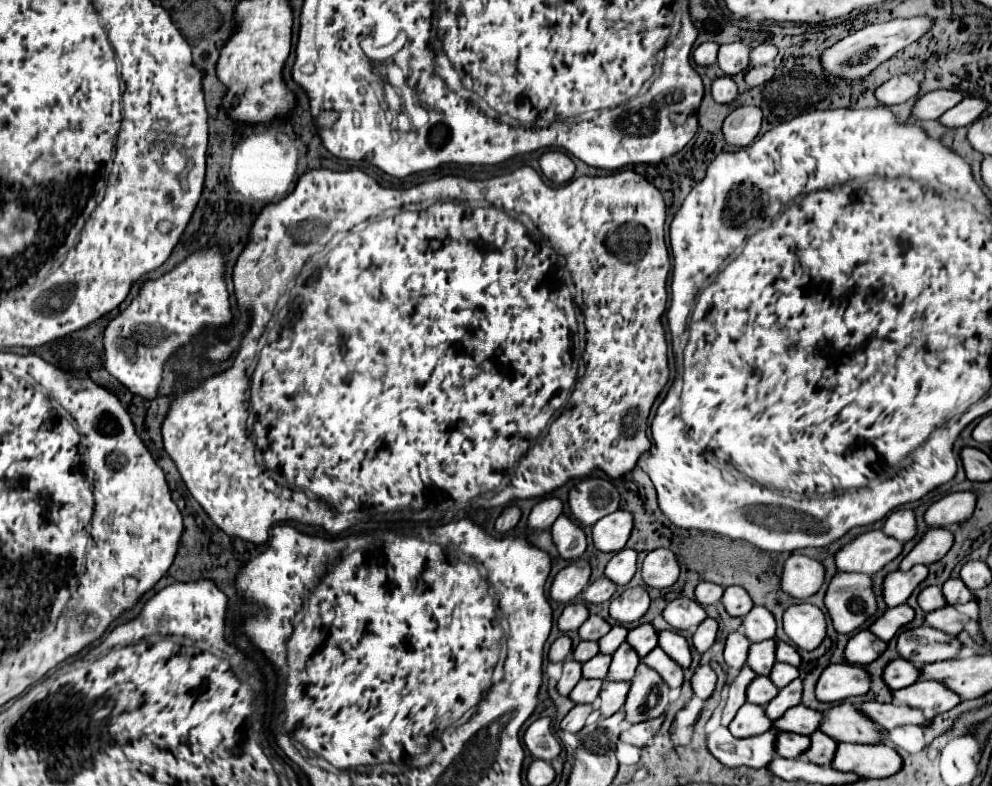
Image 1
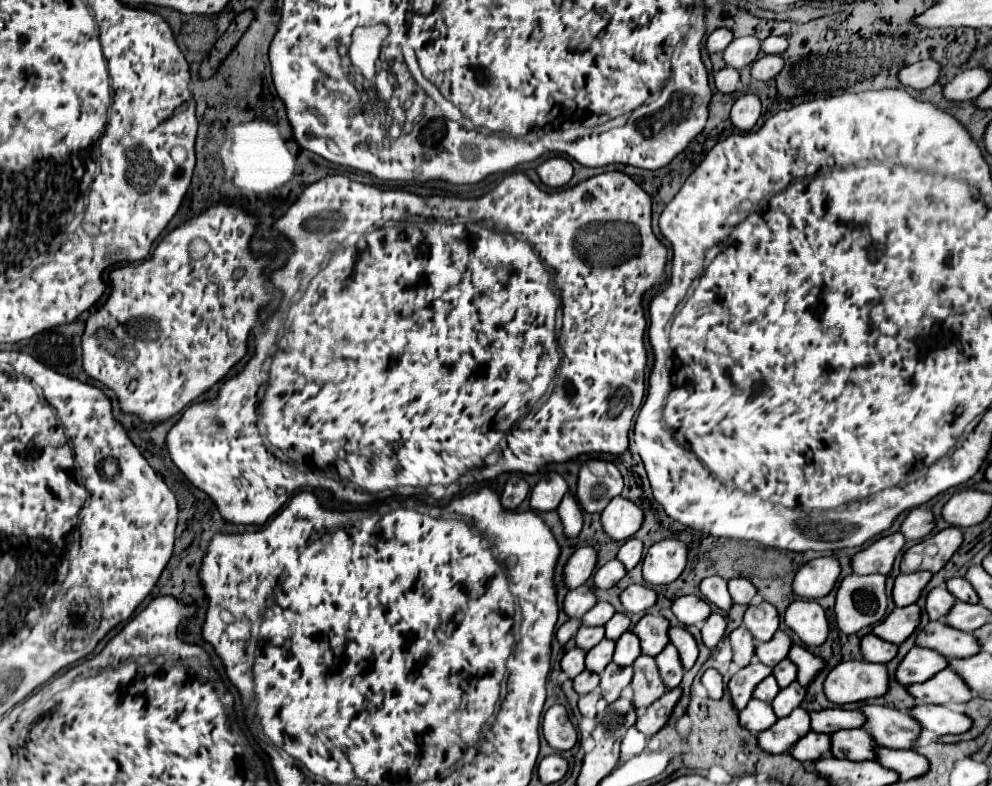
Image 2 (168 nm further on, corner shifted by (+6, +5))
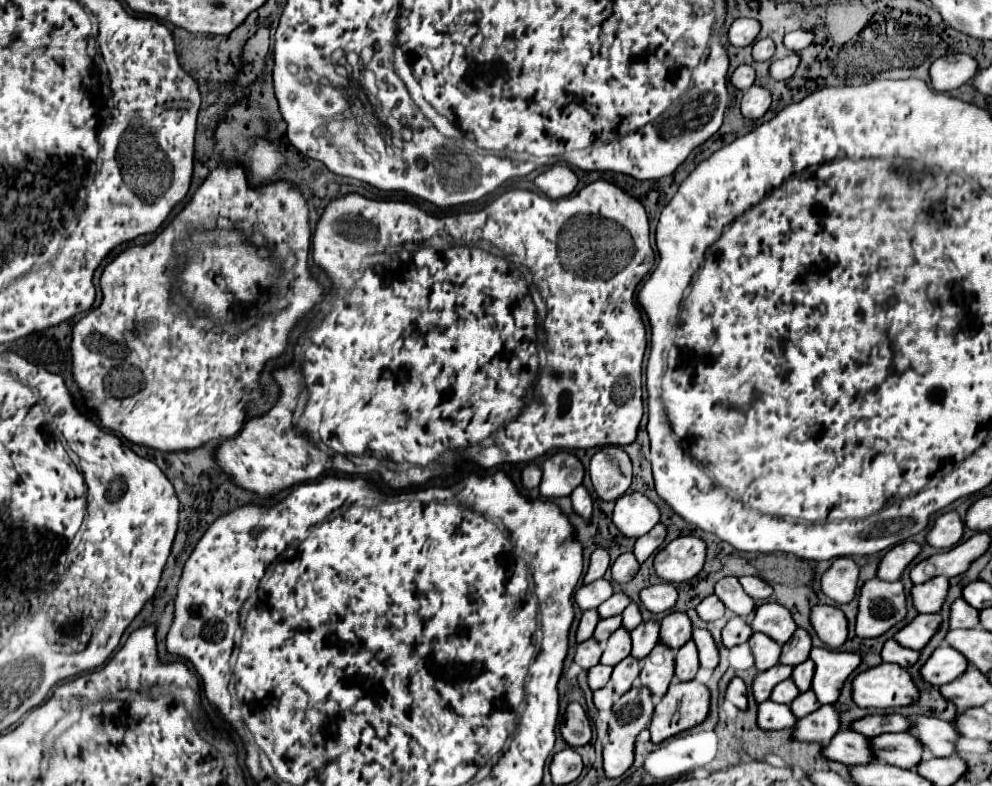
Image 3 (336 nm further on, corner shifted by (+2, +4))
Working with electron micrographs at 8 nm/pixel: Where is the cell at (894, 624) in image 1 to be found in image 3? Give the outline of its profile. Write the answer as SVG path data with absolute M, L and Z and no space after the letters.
M937 613L935 615L917 615L909 625L905 625L895 635L895 639L909 649L921 651L931 641L931 637L939 631L939 625L941 625L941 615L937 615Z

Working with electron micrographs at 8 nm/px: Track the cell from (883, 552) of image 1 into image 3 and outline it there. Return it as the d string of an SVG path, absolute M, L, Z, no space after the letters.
M905 541L899 543L897 547L893 547L879 563L879 571L877 577L885 579L885 581L897 581L901 579L903 571L909 567L909 563L921 553L921 545L913 543L913 541Z

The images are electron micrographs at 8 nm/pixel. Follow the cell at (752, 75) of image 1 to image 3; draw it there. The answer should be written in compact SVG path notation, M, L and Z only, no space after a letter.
M791 53L791 55L779 59L779 61L775 61L771 65L771 69L769 69L771 71L771 77L777 79L777 81L785 81L785 79L793 77L795 69L799 67L799 63L801 63L801 57L797 53Z

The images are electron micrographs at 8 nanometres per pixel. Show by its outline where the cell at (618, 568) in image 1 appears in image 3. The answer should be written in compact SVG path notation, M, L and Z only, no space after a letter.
M657 523L649 533L639 537L635 541L635 549L633 549L637 561L643 563L649 555L653 555L653 551L657 551L661 547L661 543L665 541L665 535L667 535L667 527L663 523Z

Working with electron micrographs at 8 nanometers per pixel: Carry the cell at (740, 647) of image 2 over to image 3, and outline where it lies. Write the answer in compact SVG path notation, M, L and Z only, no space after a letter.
M753 633L749 639L749 645L755 655L755 667L757 671L767 671L769 667L775 667L781 657L781 643L769 639L765 633Z

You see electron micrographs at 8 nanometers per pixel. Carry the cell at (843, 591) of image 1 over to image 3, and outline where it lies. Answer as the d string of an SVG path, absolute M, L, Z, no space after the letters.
M879 577L867 581L859 593L857 635L881 637L907 617L907 595L901 581L883 581Z

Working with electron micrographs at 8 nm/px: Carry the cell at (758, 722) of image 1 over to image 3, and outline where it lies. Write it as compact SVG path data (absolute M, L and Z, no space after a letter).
M767 699L765 703L759 705L759 727L773 731L773 729L785 729L785 727L793 727L797 723L797 717L793 715L789 705L781 705L781 703L773 703L771 699Z

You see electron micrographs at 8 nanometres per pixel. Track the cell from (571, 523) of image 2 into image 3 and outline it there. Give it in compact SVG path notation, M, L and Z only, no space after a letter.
M579 485L579 487L573 489L573 493L571 493L571 501L573 501L573 509L575 509L581 517L585 517L585 519L591 517L593 499L591 499L589 491L585 489L585 485Z

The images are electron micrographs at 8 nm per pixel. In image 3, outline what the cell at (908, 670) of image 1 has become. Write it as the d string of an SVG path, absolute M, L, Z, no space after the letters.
M945 645L935 649L931 659L921 669L921 675L923 675L923 681L941 687L945 683L955 681L961 675L961 671L967 671L967 667L969 667L969 661L957 649Z

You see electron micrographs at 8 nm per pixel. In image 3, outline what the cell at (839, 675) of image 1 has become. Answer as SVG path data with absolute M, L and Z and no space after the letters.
M881 663L855 677L853 699L859 707L907 707L919 701L919 689L905 667Z

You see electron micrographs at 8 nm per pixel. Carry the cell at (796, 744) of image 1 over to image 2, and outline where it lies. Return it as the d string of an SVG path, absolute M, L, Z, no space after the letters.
M809 732L809 734L805 734L805 738L801 738L801 742L791 746L789 754L799 762L813 762L821 754L829 752L829 746L831 746L831 740L827 734Z

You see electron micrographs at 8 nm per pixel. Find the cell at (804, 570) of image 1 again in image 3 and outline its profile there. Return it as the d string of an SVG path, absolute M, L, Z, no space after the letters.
M841 557L833 561L829 571L821 579L821 589L827 597L835 603L851 603L857 595L857 581L859 581L859 567L853 559Z

